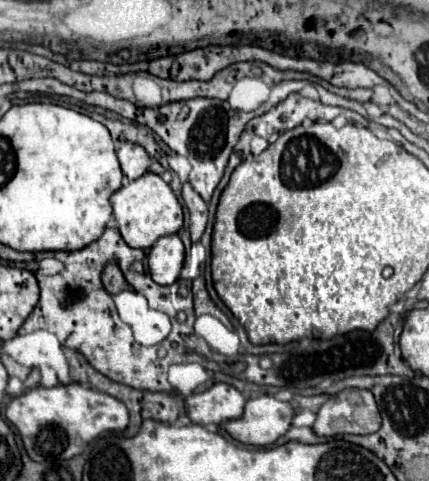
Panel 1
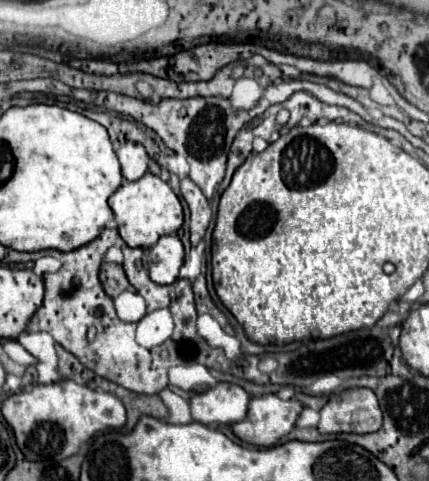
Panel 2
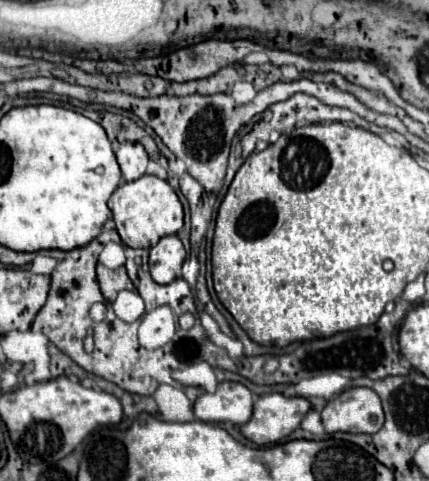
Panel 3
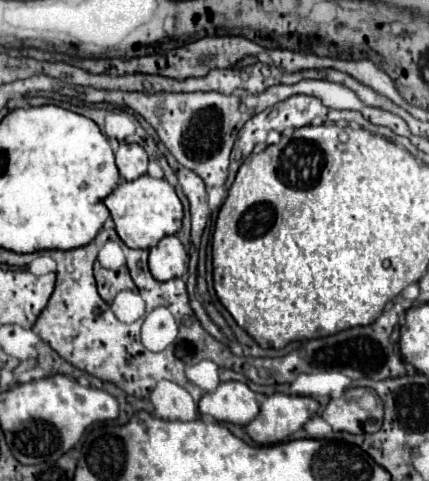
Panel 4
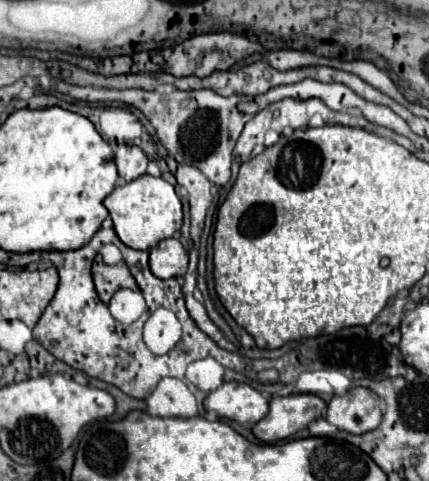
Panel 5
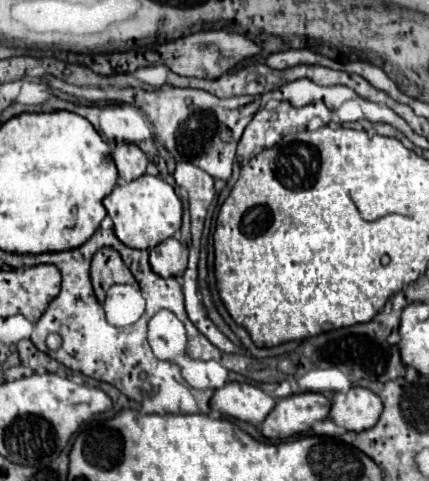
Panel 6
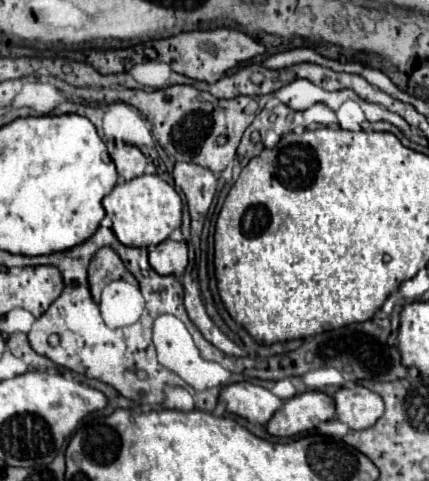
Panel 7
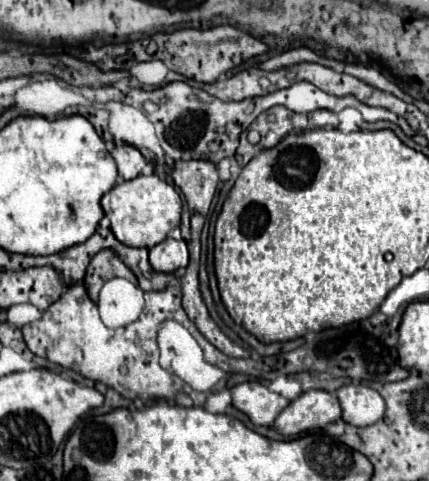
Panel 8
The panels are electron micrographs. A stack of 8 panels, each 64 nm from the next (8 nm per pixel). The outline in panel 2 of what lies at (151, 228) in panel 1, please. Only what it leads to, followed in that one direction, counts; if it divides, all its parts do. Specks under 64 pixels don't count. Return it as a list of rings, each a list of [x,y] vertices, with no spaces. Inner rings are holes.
[[[146,172],[136,182],[124,182],[110,198],[108,204],[118,222],[118,232],[130,248],[150,248],[164,234],[176,234],[184,222],[184,212],[174,190],[158,176]]]

